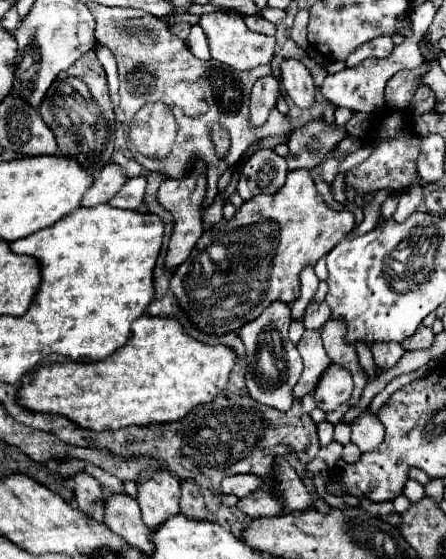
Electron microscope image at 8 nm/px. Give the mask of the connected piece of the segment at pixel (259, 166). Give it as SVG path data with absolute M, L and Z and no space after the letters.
M255 152L243 166L237 192L243 200L259 194L275 194L287 180L287 162L277 152Z

